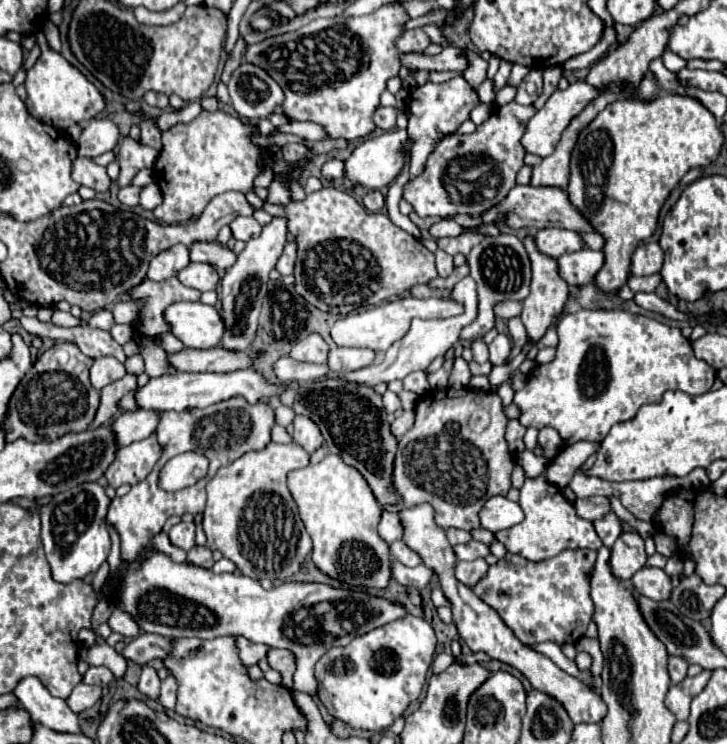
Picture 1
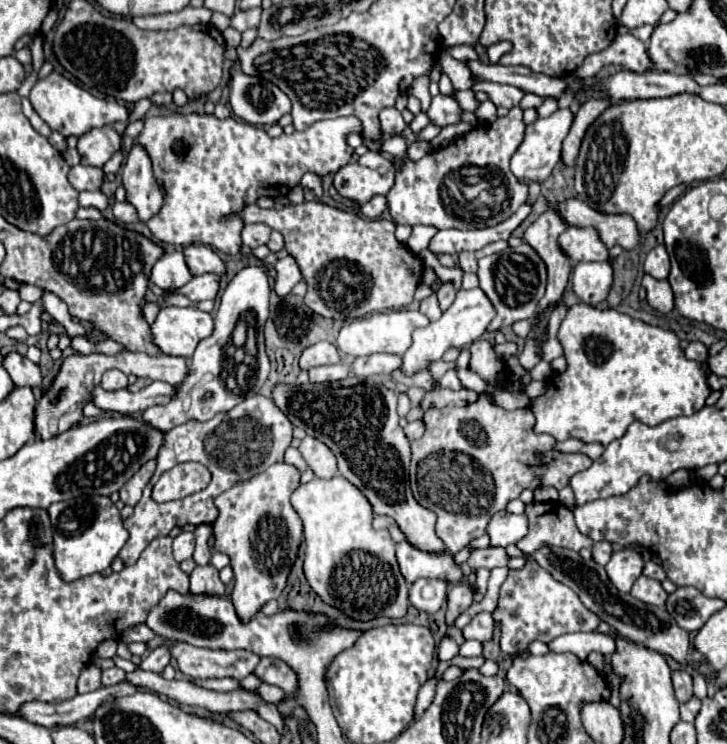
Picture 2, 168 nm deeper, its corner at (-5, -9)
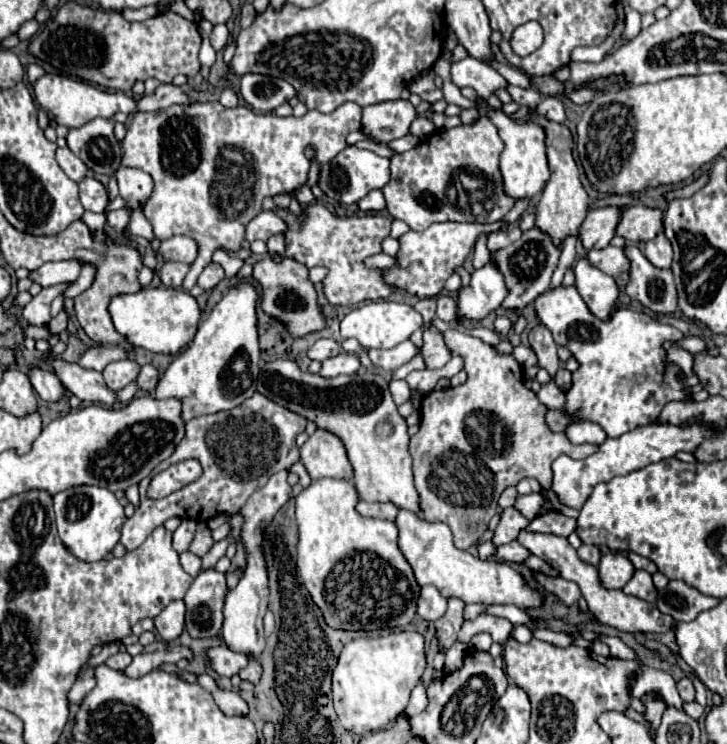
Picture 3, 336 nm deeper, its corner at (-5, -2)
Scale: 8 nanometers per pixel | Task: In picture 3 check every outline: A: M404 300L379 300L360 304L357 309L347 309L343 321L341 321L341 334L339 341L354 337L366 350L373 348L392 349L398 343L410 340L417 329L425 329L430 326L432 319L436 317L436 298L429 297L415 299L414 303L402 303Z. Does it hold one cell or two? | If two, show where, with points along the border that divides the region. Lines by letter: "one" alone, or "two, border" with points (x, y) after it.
A: two, border (413, 303), (413, 308), (422, 317), (425, 327)

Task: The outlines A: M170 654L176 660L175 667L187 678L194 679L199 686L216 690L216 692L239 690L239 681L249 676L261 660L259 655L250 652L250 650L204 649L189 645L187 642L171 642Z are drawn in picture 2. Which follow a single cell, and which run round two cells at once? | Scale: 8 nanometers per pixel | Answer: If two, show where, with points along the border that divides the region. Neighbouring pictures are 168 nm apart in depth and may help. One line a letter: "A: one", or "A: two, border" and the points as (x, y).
A: two, border (194, 679), (233, 677), (238, 681)

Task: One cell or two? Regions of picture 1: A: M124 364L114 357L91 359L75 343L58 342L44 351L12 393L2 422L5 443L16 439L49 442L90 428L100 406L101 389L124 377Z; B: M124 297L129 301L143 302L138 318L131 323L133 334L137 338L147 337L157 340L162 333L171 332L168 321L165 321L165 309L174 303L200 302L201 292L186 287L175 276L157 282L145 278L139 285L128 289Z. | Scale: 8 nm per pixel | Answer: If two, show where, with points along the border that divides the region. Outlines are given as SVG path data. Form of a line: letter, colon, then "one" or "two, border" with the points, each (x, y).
A: two, border (93, 360), (88, 369), (88, 377), (90, 383), (99, 391)
B: one

